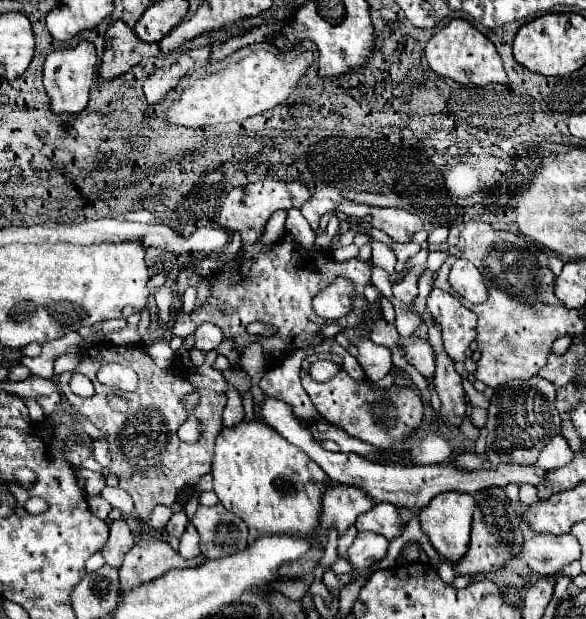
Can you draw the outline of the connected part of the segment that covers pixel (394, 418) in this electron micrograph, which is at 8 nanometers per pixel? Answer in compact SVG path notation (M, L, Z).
M312 354L302 362L302 386L308 392L310 400L314 402L318 414L326 418L330 424L342 428L350 436L368 442L380 450L394 450L394 444L402 440L406 434L416 430L422 422L422 400L412 388L404 386L390 386L390 388L374 388L368 378L364 380L354 380L350 378L344 370L340 370L330 382L318 384L310 378L308 368L312 362L326 358L342 366L342 358L334 354Z

